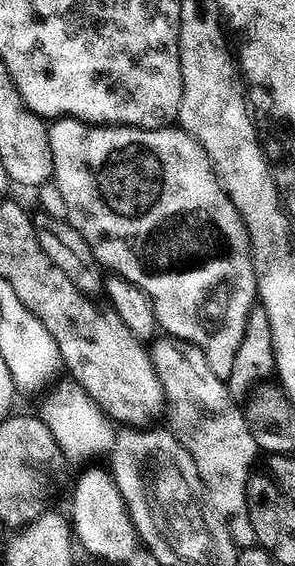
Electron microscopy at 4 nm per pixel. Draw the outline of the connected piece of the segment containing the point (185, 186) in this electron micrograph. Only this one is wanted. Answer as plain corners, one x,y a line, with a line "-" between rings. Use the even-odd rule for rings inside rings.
56,119
47,128
49,133
49,149
53,157
53,182
61,191
68,209
66,222
87,242
86,250
90,252
96,263
108,272
125,277
133,285
137,285
151,298
155,310
155,322
166,334
176,335
179,339
187,339
205,353
205,361
209,361
209,369
217,373
224,381
233,373
233,361
237,358
237,348
241,346
241,336
245,333
245,317
257,303
255,289
255,266
251,260
251,242
247,226
243,223
241,213
229,201
225,189
220,185
211,168
205,149
188,131
178,126
158,127
147,131
143,127
117,127
114,125
96,125
85,123
81,119

